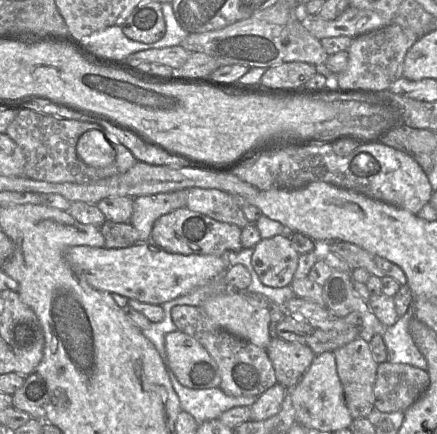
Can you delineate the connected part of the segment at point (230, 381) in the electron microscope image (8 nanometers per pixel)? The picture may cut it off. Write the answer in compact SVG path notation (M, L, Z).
M178 305L173 307L171 316L177 330L195 338L215 360L221 374L219 387L225 394L258 397L277 383L266 349L228 332L216 324L201 306Z

